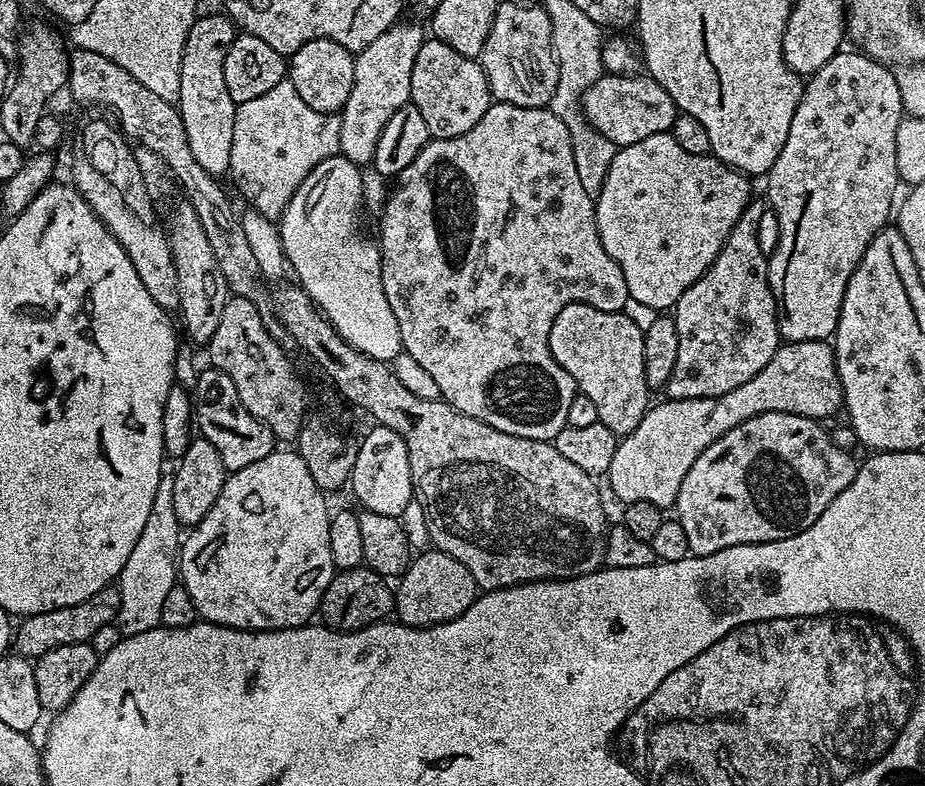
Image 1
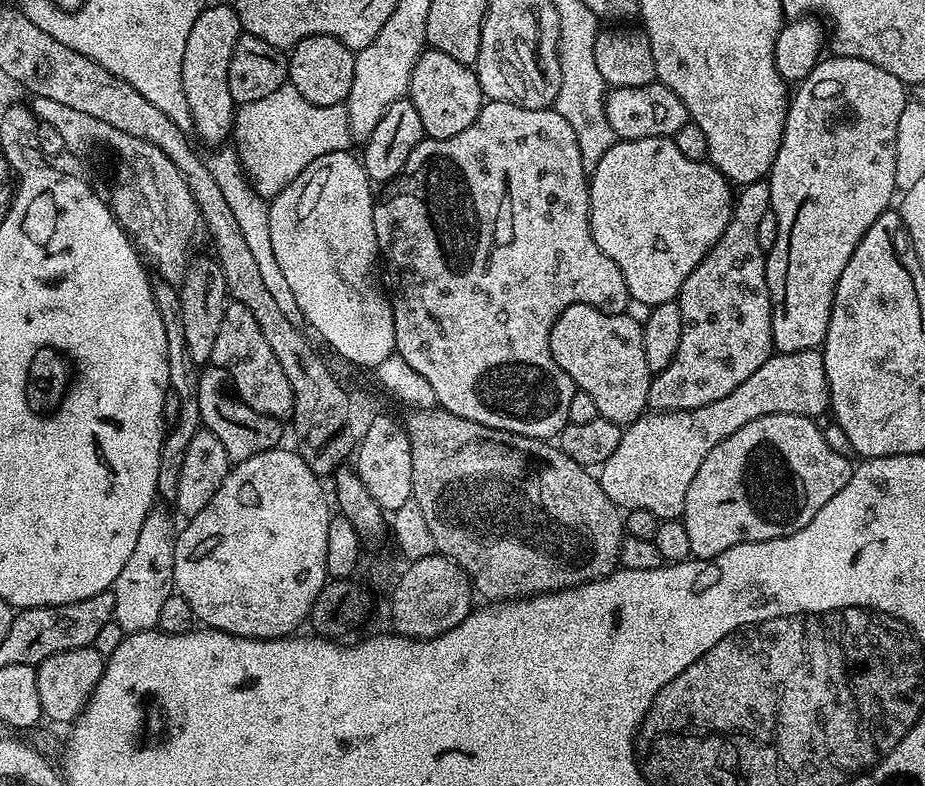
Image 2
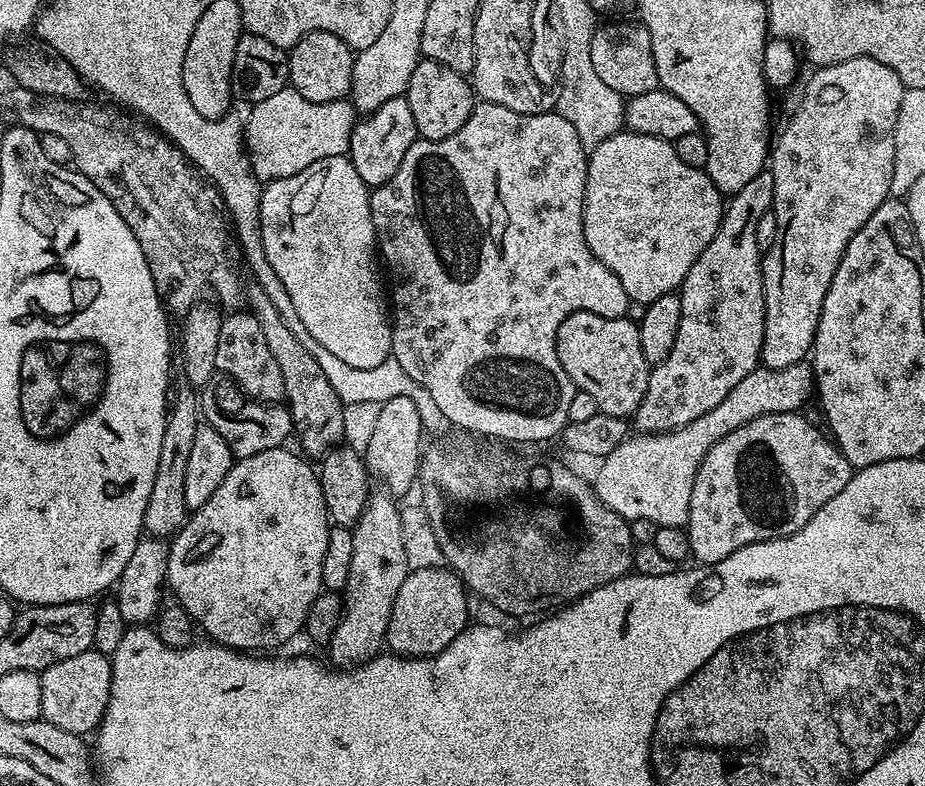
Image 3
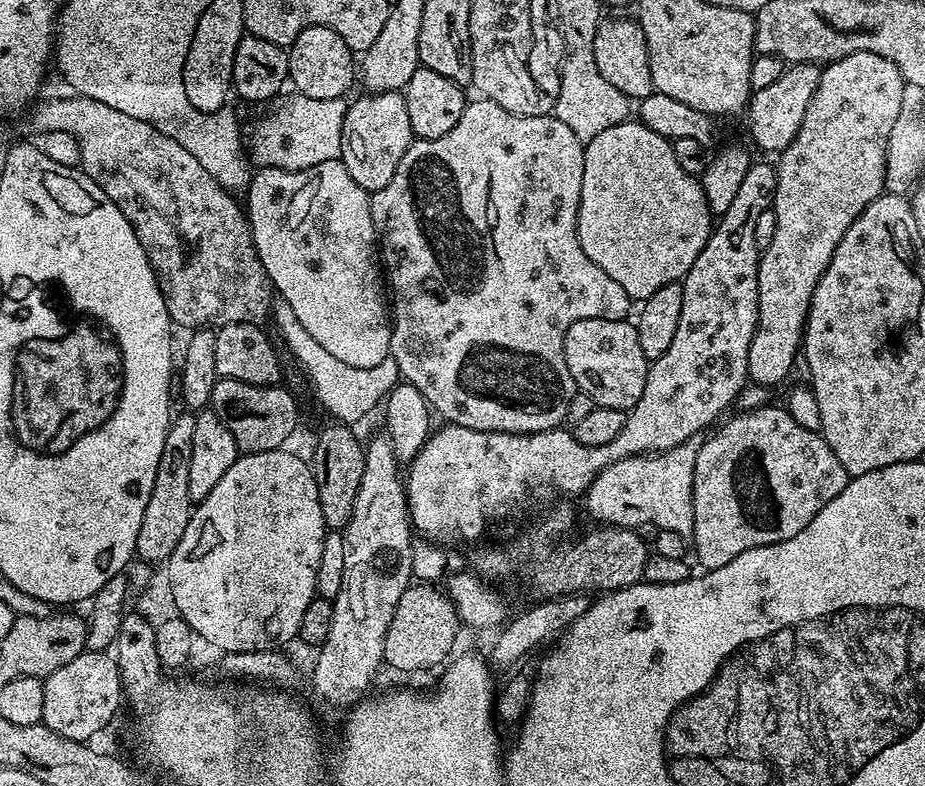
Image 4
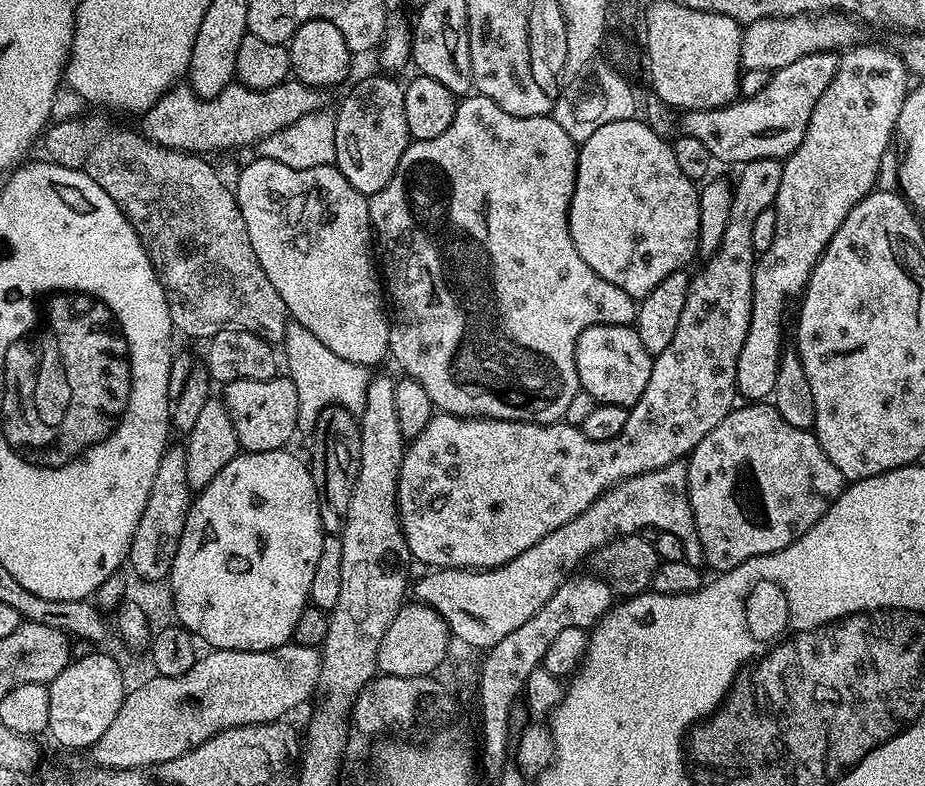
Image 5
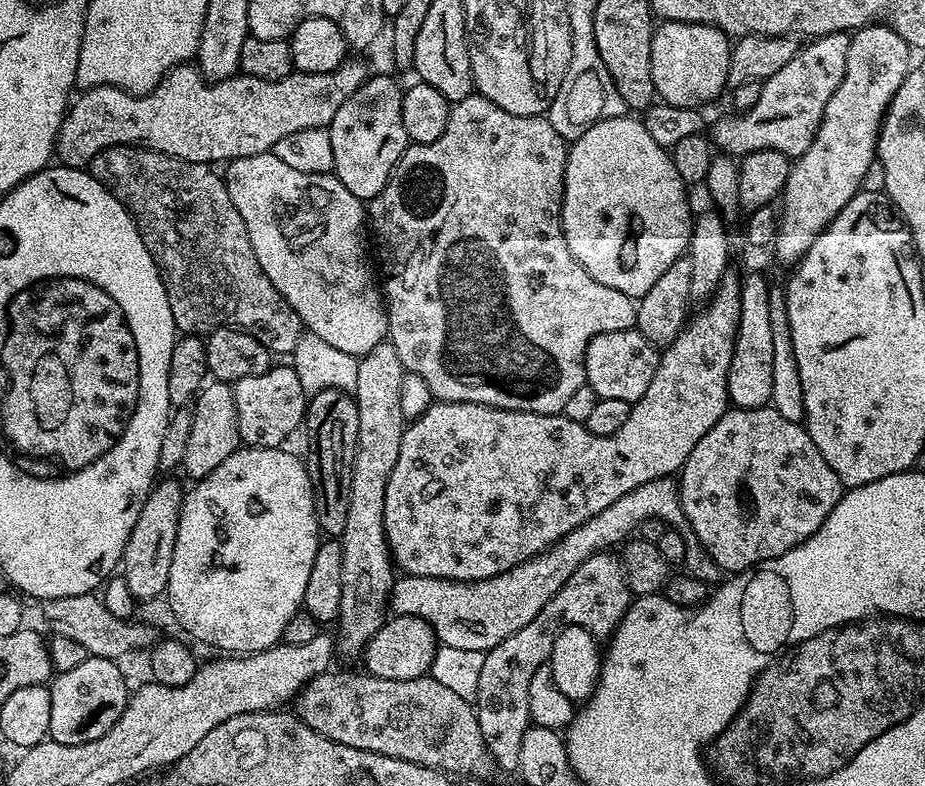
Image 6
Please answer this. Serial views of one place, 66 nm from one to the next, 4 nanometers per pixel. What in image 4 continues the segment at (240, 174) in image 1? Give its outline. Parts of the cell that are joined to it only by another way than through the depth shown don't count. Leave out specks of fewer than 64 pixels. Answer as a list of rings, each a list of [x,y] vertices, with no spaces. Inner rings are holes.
[[[292,94],[289,100],[281,99],[277,108],[272,108],[256,124],[250,136],[250,159],[257,169],[281,168],[287,172],[297,172],[318,162],[330,162],[340,159],[342,150],[342,122],[346,118],[349,101],[343,96],[338,98],[306,98]]]

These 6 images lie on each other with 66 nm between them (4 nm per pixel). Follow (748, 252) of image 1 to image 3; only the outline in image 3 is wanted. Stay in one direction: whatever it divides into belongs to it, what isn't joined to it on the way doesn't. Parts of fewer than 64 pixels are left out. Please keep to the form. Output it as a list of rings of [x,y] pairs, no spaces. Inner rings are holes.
[[[768,170],[750,178],[750,182],[746,182],[746,186],[742,186],[742,190],[738,190],[727,201],[724,217],[718,226],[718,234],[714,234],[714,238],[710,238],[706,250],[702,250],[702,254],[698,254],[698,262],[694,262],[694,266],[690,266],[690,274],[686,274],[686,278],[680,283],[678,295],[682,302],[682,318],[678,322],[678,338],[674,338],[674,350],[670,350],[666,359],[661,364],[655,365],[648,373],[646,394],[642,398],[634,417],[634,428],[637,433],[672,432],[675,428],[681,428],[690,422],[694,422],[694,418],[702,418],[702,414],[706,414],[706,410],[714,410],[714,406],[718,406],[718,402],[722,402],[722,398],[726,398],[726,394],[730,394],[730,390],[734,390],[734,386],[738,386],[738,382],[742,382],[742,378],[746,378],[746,374],[753,372],[760,364],[762,338],[766,326],[766,306],[764,305],[764,265],[762,253],[758,246],[758,221],[762,218],[762,214],[770,211],[773,202],[774,178],[771,171]]]

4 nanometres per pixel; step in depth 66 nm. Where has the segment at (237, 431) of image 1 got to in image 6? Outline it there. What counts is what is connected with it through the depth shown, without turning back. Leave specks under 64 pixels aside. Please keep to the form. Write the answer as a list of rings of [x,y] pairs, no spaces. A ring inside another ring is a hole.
[[[273,366],[266,374],[254,374],[254,378],[237,380],[232,393],[238,410],[240,439],[249,448],[278,448],[296,432],[296,427],[306,420],[309,397],[298,382],[298,374],[291,366]]]

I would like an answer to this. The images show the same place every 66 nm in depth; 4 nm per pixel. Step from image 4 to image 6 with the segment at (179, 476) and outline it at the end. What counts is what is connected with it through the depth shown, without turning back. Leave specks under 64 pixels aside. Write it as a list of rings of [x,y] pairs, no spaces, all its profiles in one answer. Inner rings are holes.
[[[160,478],[153,483],[152,492],[142,506],[142,514],[138,514],[138,522],[134,522],[134,530],[130,530],[130,538],[126,542],[122,561],[122,575],[132,599],[137,602],[163,597],[168,590],[170,562],[174,558],[174,542],[178,542],[178,518],[186,495],[185,485],[182,486],[178,481],[172,479],[176,478]]]

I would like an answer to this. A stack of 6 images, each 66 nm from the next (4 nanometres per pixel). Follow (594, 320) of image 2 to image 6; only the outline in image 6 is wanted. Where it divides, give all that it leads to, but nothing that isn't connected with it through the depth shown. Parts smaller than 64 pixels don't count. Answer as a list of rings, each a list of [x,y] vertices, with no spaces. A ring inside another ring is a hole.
[[[635,330],[611,332],[595,336],[586,346],[584,369],[586,382],[592,387],[599,398],[622,398],[622,402],[633,405],[654,379],[654,370],[658,370],[660,352],[642,334]]]

